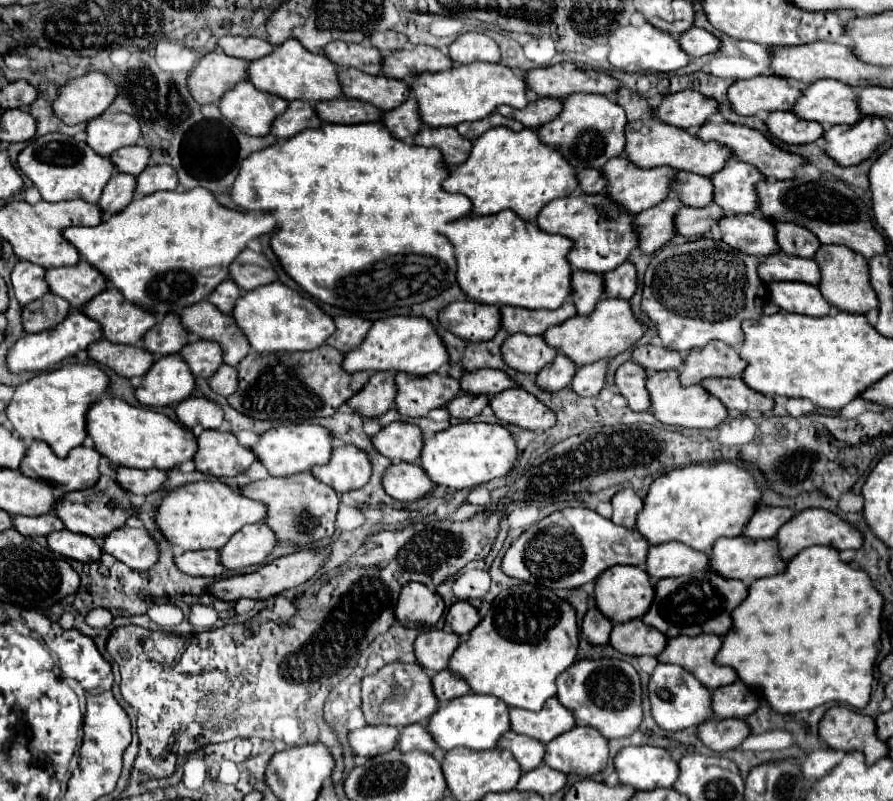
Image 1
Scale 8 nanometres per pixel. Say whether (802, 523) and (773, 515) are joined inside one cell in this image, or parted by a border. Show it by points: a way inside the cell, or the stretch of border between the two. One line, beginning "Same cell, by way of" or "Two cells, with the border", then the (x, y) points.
Two cells, with the border (777, 537), (779, 530), (787, 522), (789, 522), (791, 518), (794, 518), (796, 513)

